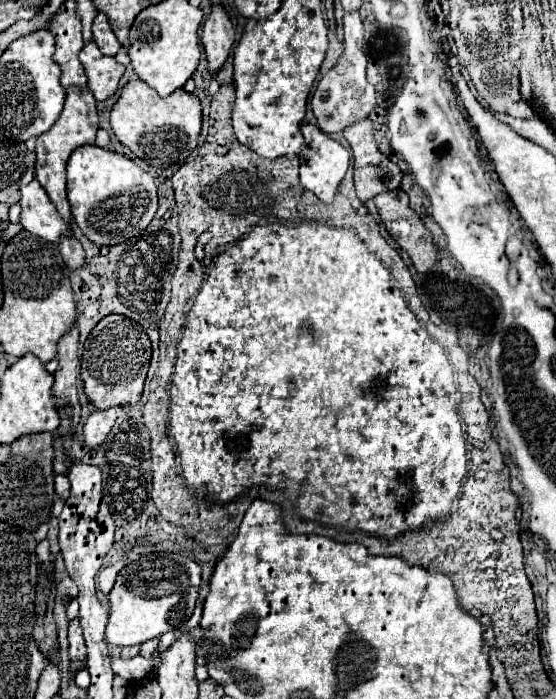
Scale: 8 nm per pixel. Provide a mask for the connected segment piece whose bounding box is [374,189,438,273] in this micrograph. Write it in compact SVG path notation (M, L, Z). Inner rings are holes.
M394 189L394 191L386 191L386 193L380 193L374 197L374 203L378 207L378 213L380 213L380 219L382 223L386 225L386 231L394 237L394 241L402 247L402 251L406 251L412 259L412 265L418 273L426 273L432 269L432 265L436 263L438 259L438 253L436 253L436 247L432 243L432 235L430 231L424 227L424 221L420 219L420 215L416 211L410 209L408 205L408 195L402 191L402 189Z

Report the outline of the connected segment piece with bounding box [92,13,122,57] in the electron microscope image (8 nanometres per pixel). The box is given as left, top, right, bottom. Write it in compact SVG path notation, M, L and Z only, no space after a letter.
M98 13L96 19L94 19L94 25L92 25L92 35L94 35L94 41L98 45L98 49L104 53L104 55L116 55L122 45L118 43L114 31L110 29L108 25L108 17L104 13Z

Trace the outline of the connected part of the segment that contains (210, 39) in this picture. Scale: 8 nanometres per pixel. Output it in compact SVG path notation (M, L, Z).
M210 3L210 15L202 29L202 45L208 57L210 73L216 73L226 57L230 55L230 47L234 43L234 29L226 9L218 3Z

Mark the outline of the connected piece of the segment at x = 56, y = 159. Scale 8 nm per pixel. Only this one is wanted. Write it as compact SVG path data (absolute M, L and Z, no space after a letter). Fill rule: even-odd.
M70 89L62 115L60 119L44 133L36 139L36 179L40 181L40 185L44 187L44 191L48 193L50 201L54 203L54 207L58 209L58 213L64 217L66 223L72 221L70 215L70 203L66 199L66 163L68 157L72 155L74 149L94 143L98 131L98 113L96 113L96 99L92 97L92 93L88 89Z

